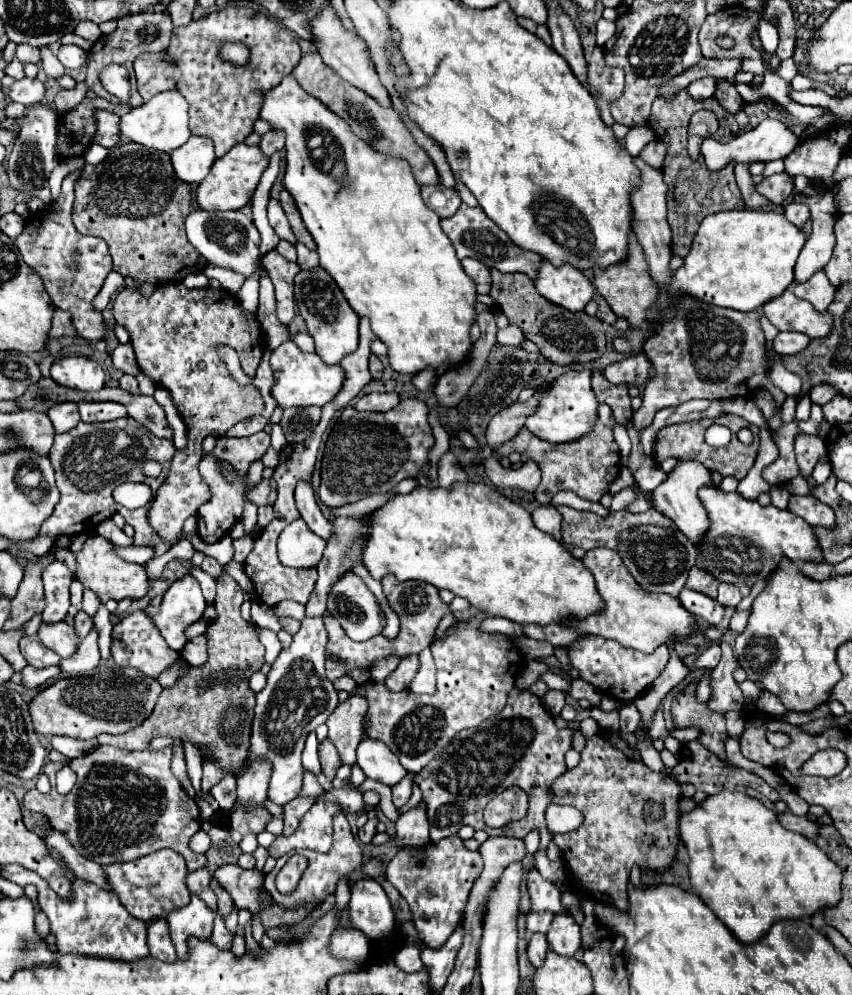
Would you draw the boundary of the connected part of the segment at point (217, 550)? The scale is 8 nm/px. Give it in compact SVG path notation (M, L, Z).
M191 536L190 541L196 551L203 552L206 556L214 557L221 565L233 559L233 539L225 537L219 543L206 544L199 536Z

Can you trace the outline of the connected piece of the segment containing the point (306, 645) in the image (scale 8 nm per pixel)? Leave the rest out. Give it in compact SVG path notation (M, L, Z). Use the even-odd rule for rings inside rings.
M305 617L301 621L299 633L293 637L291 647L283 649L279 653L277 661L273 663L273 667L267 675L267 687L257 693L257 707L255 707L255 719L253 719L253 731L251 731L251 749L249 749L249 759L243 767L243 771L247 771L251 761L255 761L257 757L271 759L273 775L271 775L271 783L269 783L269 799L277 805L285 805L301 793L301 787L303 787L301 753L303 753L305 739L315 727L325 723L327 717L339 705L337 691L335 691L333 683L325 677L325 659L327 659L325 657L325 645L327 645L327 631L325 631L323 619L321 617L315 617L315 619Z

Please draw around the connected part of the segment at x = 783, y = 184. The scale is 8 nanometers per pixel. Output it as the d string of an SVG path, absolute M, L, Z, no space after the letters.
M779 173L779 175L773 175L773 177L759 181L755 185L755 189L763 197L767 197L773 205L783 205L793 191L793 179L787 173Z

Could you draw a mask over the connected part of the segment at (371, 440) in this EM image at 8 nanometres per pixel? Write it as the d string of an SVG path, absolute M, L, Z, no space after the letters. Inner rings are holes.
M405 399L387 413L361 413L345 407L325 443L319 501L327 507L341 507L373 493L391 491L399 481L427 471L427 453L433 443L427 405L417 399Z

